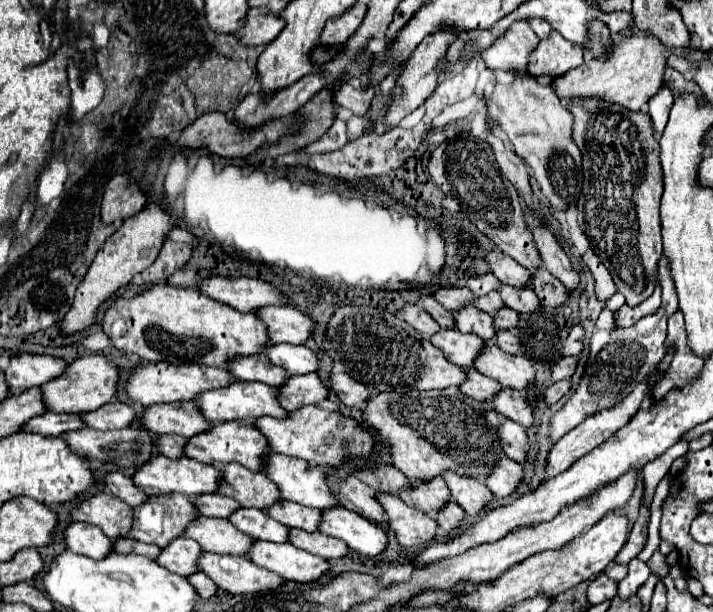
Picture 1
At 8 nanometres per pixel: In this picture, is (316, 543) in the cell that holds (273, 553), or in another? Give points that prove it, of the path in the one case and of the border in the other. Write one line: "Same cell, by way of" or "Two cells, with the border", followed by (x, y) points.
Two cells, with the border (289, 541), (296, 548), (301, 548), (306, 550), (306, 552), (310, 552), (310, 554), (321, 556), (328, 561)

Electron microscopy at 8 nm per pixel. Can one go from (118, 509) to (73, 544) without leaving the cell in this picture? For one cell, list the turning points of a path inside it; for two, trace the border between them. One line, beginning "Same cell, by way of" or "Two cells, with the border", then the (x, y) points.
Two cells, with the border (74, 521), (80, 521), (88, 524), (93, 524), (94, 526), (99, 526), (104, 531), (104, 534), (106, 534), (108, 538), (111, 538), (114, 541)

